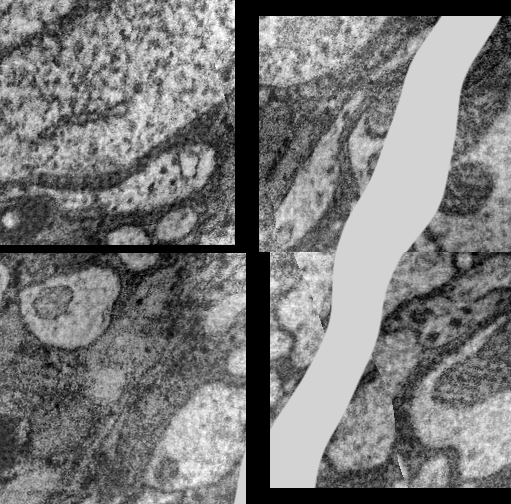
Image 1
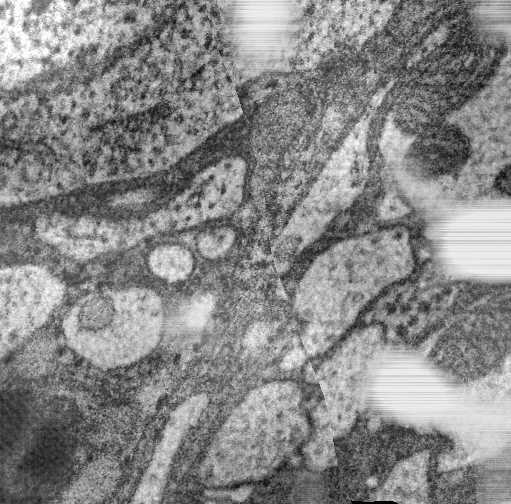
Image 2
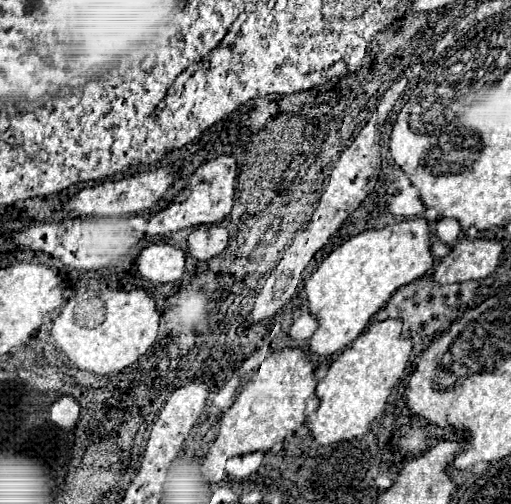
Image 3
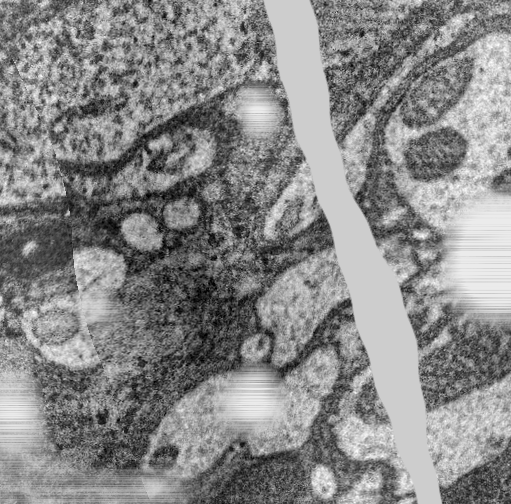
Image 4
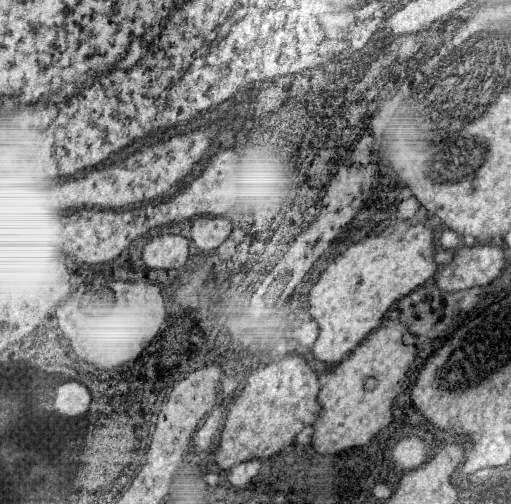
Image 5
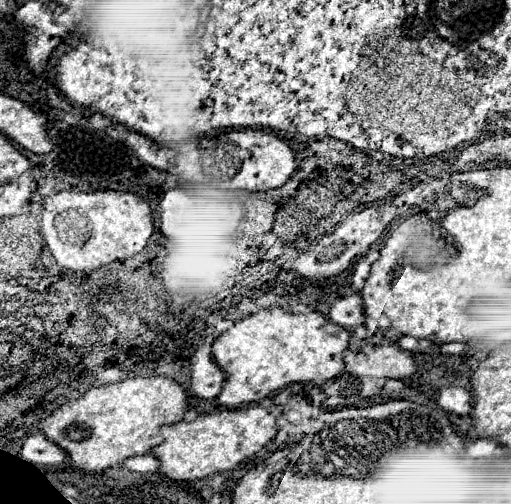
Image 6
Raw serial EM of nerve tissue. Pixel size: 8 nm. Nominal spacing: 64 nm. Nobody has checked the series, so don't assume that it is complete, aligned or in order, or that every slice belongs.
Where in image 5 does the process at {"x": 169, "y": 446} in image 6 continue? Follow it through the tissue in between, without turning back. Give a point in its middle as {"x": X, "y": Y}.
{"x": 354, "y": 410}

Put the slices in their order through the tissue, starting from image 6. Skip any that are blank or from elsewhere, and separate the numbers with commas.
6, 4, 1, 2, 3, 5

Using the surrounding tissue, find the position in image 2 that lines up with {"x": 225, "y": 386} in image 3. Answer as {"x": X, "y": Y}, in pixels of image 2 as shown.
{"x": 234, "y": 387}

